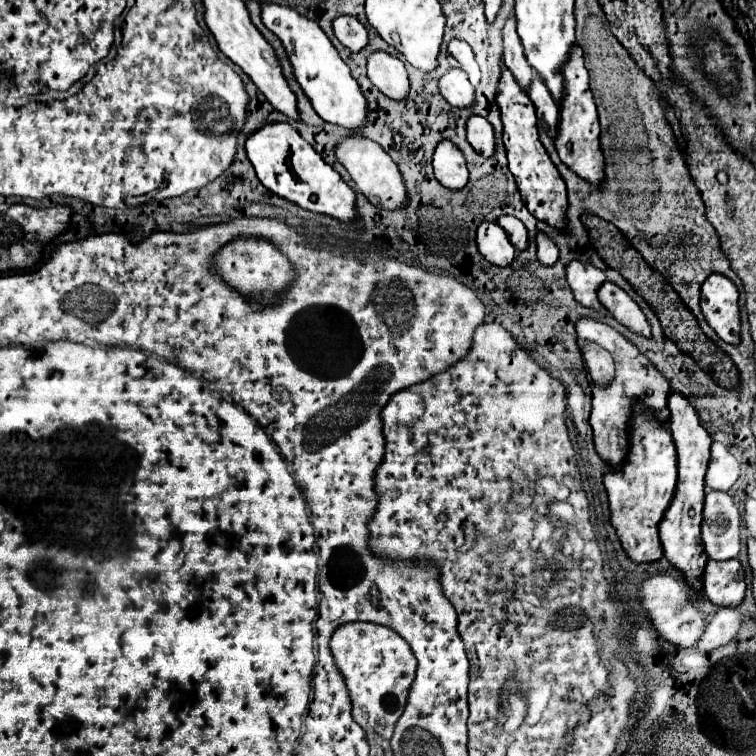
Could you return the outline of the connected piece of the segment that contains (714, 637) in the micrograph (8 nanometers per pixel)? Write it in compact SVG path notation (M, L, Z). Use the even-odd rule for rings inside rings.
M720 607L712 617L712 621L708 623L704 631L706 635L702 635L702 639L698 641L698 647L702 651L712 651L716 647L730 643L738 635L742 623L744 617L740 607Z

